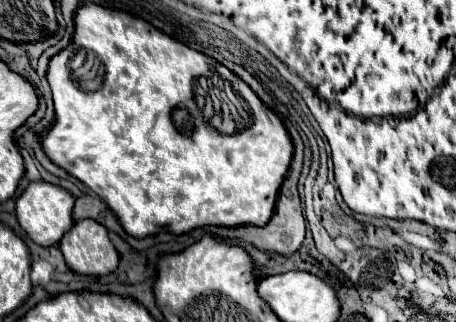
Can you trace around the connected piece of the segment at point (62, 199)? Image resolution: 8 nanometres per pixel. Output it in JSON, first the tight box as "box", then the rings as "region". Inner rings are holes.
{"box":[16,181,74,247],"region":[[[32,181],[26,187],[26,191],[16,199],[16,219],[34,243],[42,247],[50,247],[60,243],[62,235],[74,225],[72,205],[74,205],[74,197],[66,189],[46,181]]]}

